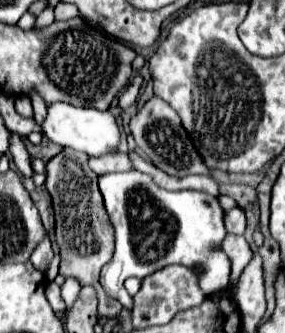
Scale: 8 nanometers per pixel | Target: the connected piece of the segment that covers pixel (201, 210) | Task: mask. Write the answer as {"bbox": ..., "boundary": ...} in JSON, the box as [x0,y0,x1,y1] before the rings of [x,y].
{"bbox":[98,170,230,310],"boundary":[[[128,170],[102,174],[98,178],[100,192],[110,216],[110,222],[116,230],[116,252],[114,258],[102,268],[100,280],[108,296],[116,298],[124,308],[130,310],[132,298],[124,288],[128,276],[148,276],[158,268],[170,264],[182,264],[196,272],[198,286],[206,296],[226,292],[230,276],[230,260],[218,260],[222,252],[224,230],[224,210],[216,196],[210,196],[200,190],[164,190],[152,176]]]}

